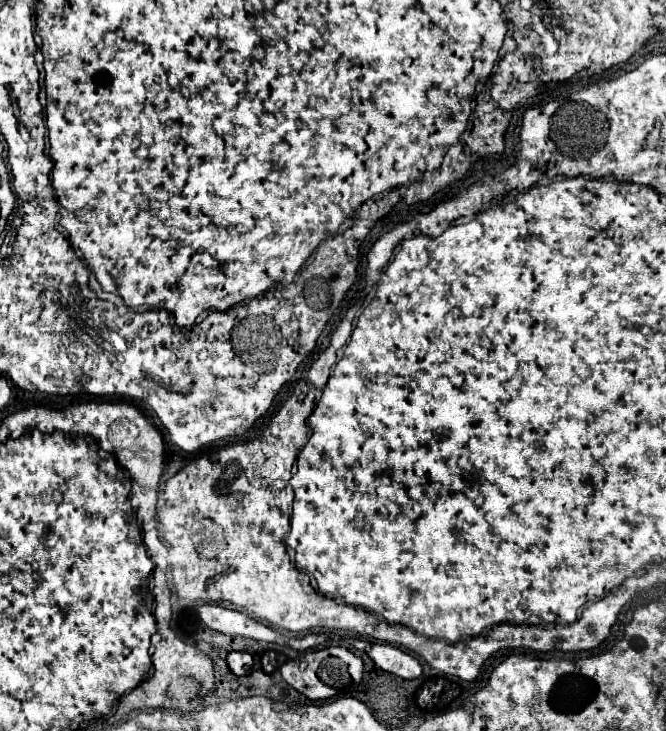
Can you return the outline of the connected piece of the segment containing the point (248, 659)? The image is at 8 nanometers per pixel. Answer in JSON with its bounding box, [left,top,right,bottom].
[226,652,254,676]

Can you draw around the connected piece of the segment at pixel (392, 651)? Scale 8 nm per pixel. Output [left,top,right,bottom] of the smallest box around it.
[368,644,422,680]

